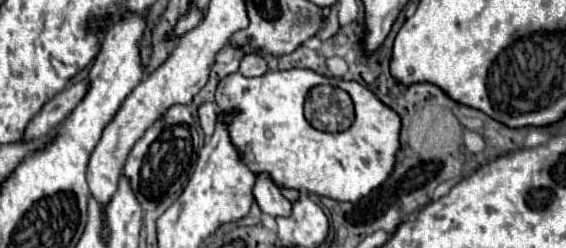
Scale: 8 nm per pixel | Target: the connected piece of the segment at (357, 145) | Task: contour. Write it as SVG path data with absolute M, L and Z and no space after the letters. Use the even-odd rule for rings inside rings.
M285 70L285 72L267 72L265 76L247 78L241 72L233 72L227 78L223 78L215 92L215 102L223 112L237 110L239 114L235 118L227 118L229 122L229 134L233 144L241 150L243 162L255 172L269 172L271 180L277 186L287 186L319 196L327 196L339 202L357 202L371 194L371 190L379 188L387 176L391 176L391 168L395 166L395 156L399 152L399 134L401 134L401 118L387 108L379 98L363 88L361 84L355 84L355 80L337 80L321 76L313 70ZM315 84L339 84L339 88L347 90L349 96L355 100L355 124L347 132L337 132L331 136L329 132L315 132L311 124L307 124L303 116L303 100L307 96L307 88L313 88Z

